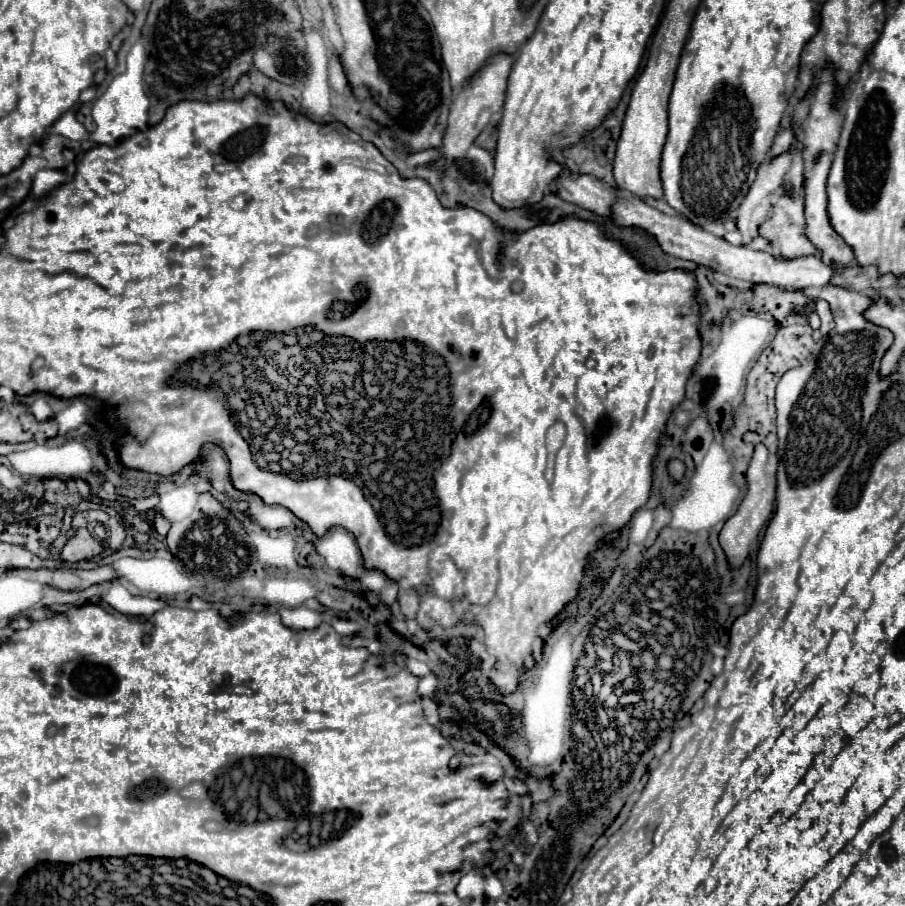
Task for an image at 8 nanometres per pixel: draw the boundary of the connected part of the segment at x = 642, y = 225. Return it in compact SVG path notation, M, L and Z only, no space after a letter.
M564 169L562 175L556 179L558 183L558 195L580 207L586 211L592 211L600 217L608 217L612 219L614 225L618 227L636 227L642 229L644 233L652 235L656 239L656 243L660 245L660 249L672 257L680 257L680 259L688 259L694 261L696 265L708 267L712 271L724 273L728 277L734 279L742 279L742 281L750 281L750 283L770 283L782 289L808 289L808 287L822 287L828 285L830 277L832 277L832 269L828 269L820 257L798 257L796 261L780 261L776 257L772 257L766 251L752 251L750 247L734 247L728 245L724 239L714 237L712 233L694 227L690 221L682 219L682 217L668 217L664 213L660 213L658 209L646 205L640 199L632 199L632 197L622 197L612 189L602 187L596 179L588 177L588 175L580 175L578 179L572 179L570 169Z

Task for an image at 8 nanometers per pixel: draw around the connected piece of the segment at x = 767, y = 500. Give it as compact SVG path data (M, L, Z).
M756 445L756 451L752 455L752 461L750 461L750 467L746 471L746 481L748 481L748 491L738 507L738 511L724 523L720 535L718 535L718 541L720 541L720 547L724 549L724 555L728 559L728 565L730 569L738 569L748 553L750 553L750 545L758 539L758 533L762 531L762 527L770 521L772 517L772 511L774 511L774 493L776 493L776 483L772 479L766 477L766 459L768 459L768 449L764 445Z

